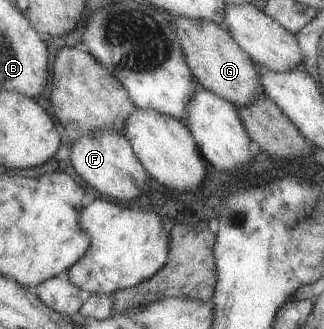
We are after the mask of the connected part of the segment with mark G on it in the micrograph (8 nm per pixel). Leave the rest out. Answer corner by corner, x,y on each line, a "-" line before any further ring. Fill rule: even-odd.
172,16
174,17
173,30
195,81
214,95
234,104
236,108
250,104
262,91
258,66
239,47
226,28
206,20

